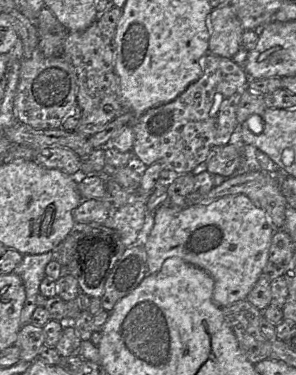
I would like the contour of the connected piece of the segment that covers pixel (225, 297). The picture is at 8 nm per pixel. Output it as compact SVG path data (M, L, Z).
M243 194L222 197L208 205L172 206L165 202L155 209L153 217L153 227L143 246L147 254L148 274L157 273L167 258L181 258L211 276L214 281L213 300L220 308L247 298L262 276L268 261L272 236L277 230L272 226L265 210Z

